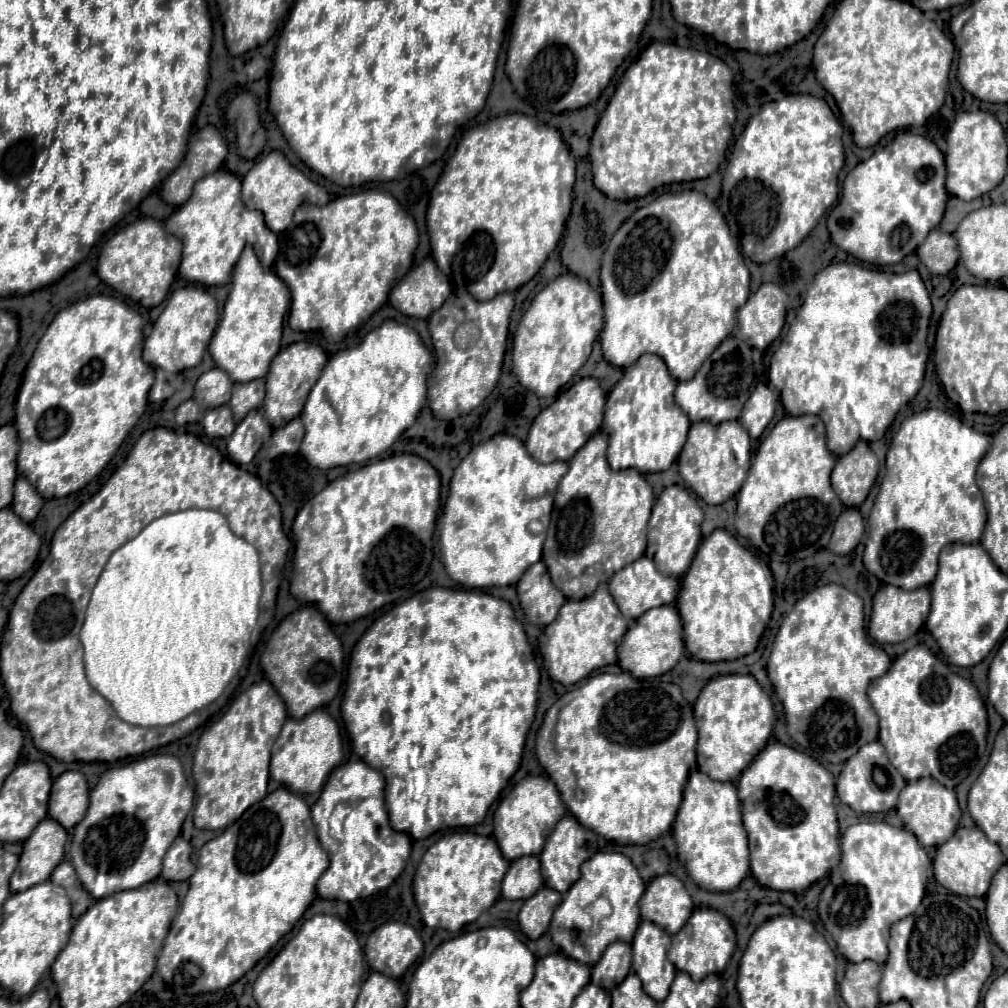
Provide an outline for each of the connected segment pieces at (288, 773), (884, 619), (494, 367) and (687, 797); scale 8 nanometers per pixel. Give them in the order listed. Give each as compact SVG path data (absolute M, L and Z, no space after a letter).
M313 710L311 714L295 720L289 718L273 744L271 752L271 776L289 786L293 792L299 794L313 794L319 792L329 778L331 770L339 766L343 760L341 750L341 736L337 722L325 710Z
M891 584L881 586L881 590L873 596L873 612L869 618L869 636L879 644L895 644L903 642L909 636L913 636L929 612L931 594L929 588L915 588L915 590L903 590Z
M503 292L487 302L451 296L443 308L429 316L429 332L435 346L435 368L427 380L429 406L439 420L451 420L477 408L495 388L507 348L513 294Z
M699 770L691 772L673 824L673 838L689 876L703 890L729 892L737 888L749 872L747 832L741 822L741 804L733 782L711 780Z

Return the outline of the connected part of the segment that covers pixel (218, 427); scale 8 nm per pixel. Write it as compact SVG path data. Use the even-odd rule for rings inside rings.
M225 404L225 406L219 406L219 408L213 408L205 414L203 418L203 430L209 438L223 438L223 436L231 436L233 430L235 430L235 422L233 422L233 416L231 416L231 408Z

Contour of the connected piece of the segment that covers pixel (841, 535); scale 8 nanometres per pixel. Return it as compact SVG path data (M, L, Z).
M845 508L839 520L835 522L827 548L835 554L849 554L861 542L863 532L865 532L865 524L861 512L857 508Z

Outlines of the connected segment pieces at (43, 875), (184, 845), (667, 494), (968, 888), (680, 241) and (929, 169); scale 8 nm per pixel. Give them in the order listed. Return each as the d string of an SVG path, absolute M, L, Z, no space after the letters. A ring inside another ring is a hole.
M45 818L23 844L19 866L11 876L11 892L23 892L39 882L49 880L53 868L63 860L67 842L65 828Z
M177 836L173 840L173 844L169 846L167 854L165 854L161 878L165 878L167 882L171 882L171 880L189 880L195 872L191 852L193 852L191 844L183 836Z
M667 486L655 506L649 520L649 528L657 532L657 552L655 552L655 564L659 564L661 572L667 572L667 576L683 576L695 556L695 550L701 540L701 522L703 522L703 510L699 508L697 500L681 486Z
M957 828L953 838L937 848L933 862L935 880L959 896L985 896L993 874L1003 862L1005 858L1001 854L1001 848L995 842L987 840L979 828Z
M683 190L679 194L667 192L667 194L661 194L659 198L655 198L651 204L635 210L611 238L611 242L603 254L603 264L601 264L601 294L603 294L603 306L605 306L605 326L601 330L601 348L603 348L603 356L607 362L611 362L613 366L627 368L641 354L649 352L649 354L657 354L665 360L669 374L673 378L691 380L691 376L695 376L695 372L699 370L699 364L703 364L703 360L707 360L707 356L711 356L711 352L729 336L729 332L733 328L735 312L745 304L745 300L749 296L749 270L741 258L739 246L729 236L729 228L727 228L725 220L719 216L719 208L703 192L697 192L697 190Z
M901 132L891 144L875 152L869 160L859 162L847 174L847 178L843 180L841 198L829 212L827 228L831 240L847 254L875 266L887 266L893 262L901 262L907 254L915 252L915 248L925 240L927 232L941 222L947 196L949 194L945 190L945 164L941 150L927 137Z

